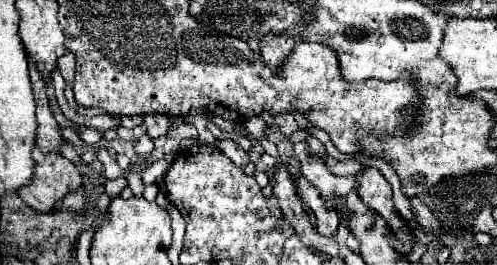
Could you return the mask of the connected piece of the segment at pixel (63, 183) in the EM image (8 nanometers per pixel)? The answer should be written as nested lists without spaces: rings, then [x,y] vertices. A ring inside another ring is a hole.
[[[40,147],[32,149],[34,177],[28,185],[20,187],[18,197],[36,211],[48,213],[56,199],[64,197],[70,189],[82,185],[82,175],[76,165],[64,159],[60,153],[42,153]]]

